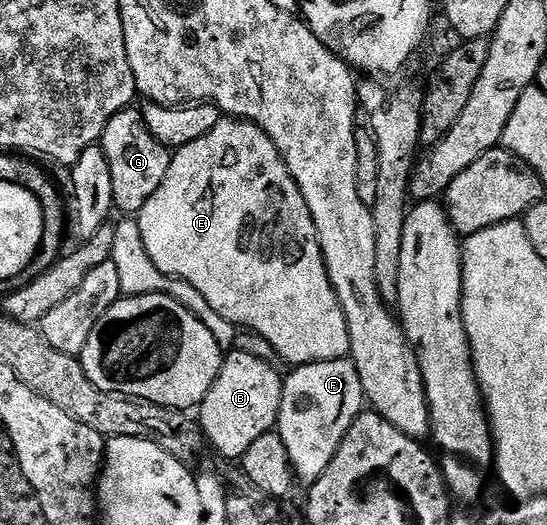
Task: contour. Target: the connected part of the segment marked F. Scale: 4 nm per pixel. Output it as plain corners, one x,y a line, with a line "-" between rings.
349,359
300,365
291,373
294,374
285,378
282,387
282,402
278,412
276,431
280,435
284,447
288,447
288,459
294,468
295,478
301,484
303,481
303,486
309,487
318,482
320,475
324,475
324,471
334,458
348,427
358,418
358,414
363,412
362,384
353,361

